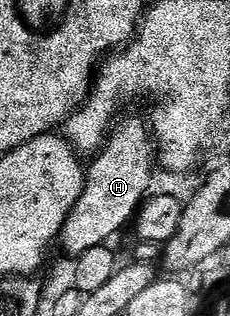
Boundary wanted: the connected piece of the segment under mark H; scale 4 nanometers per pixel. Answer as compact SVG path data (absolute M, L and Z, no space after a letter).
M119 117L106 145L91 161L95 162L85 167L84 192L80 192L80 200L76 200L68 220L62 225L60 243L63 255L75 259L88 252L88 248L107 245L111 241L109 238L116 237L125 226L127 229L133 223L138 207L151 193L154 166L156 170L156 143L151 127L143 119L142 122L138 118Z

